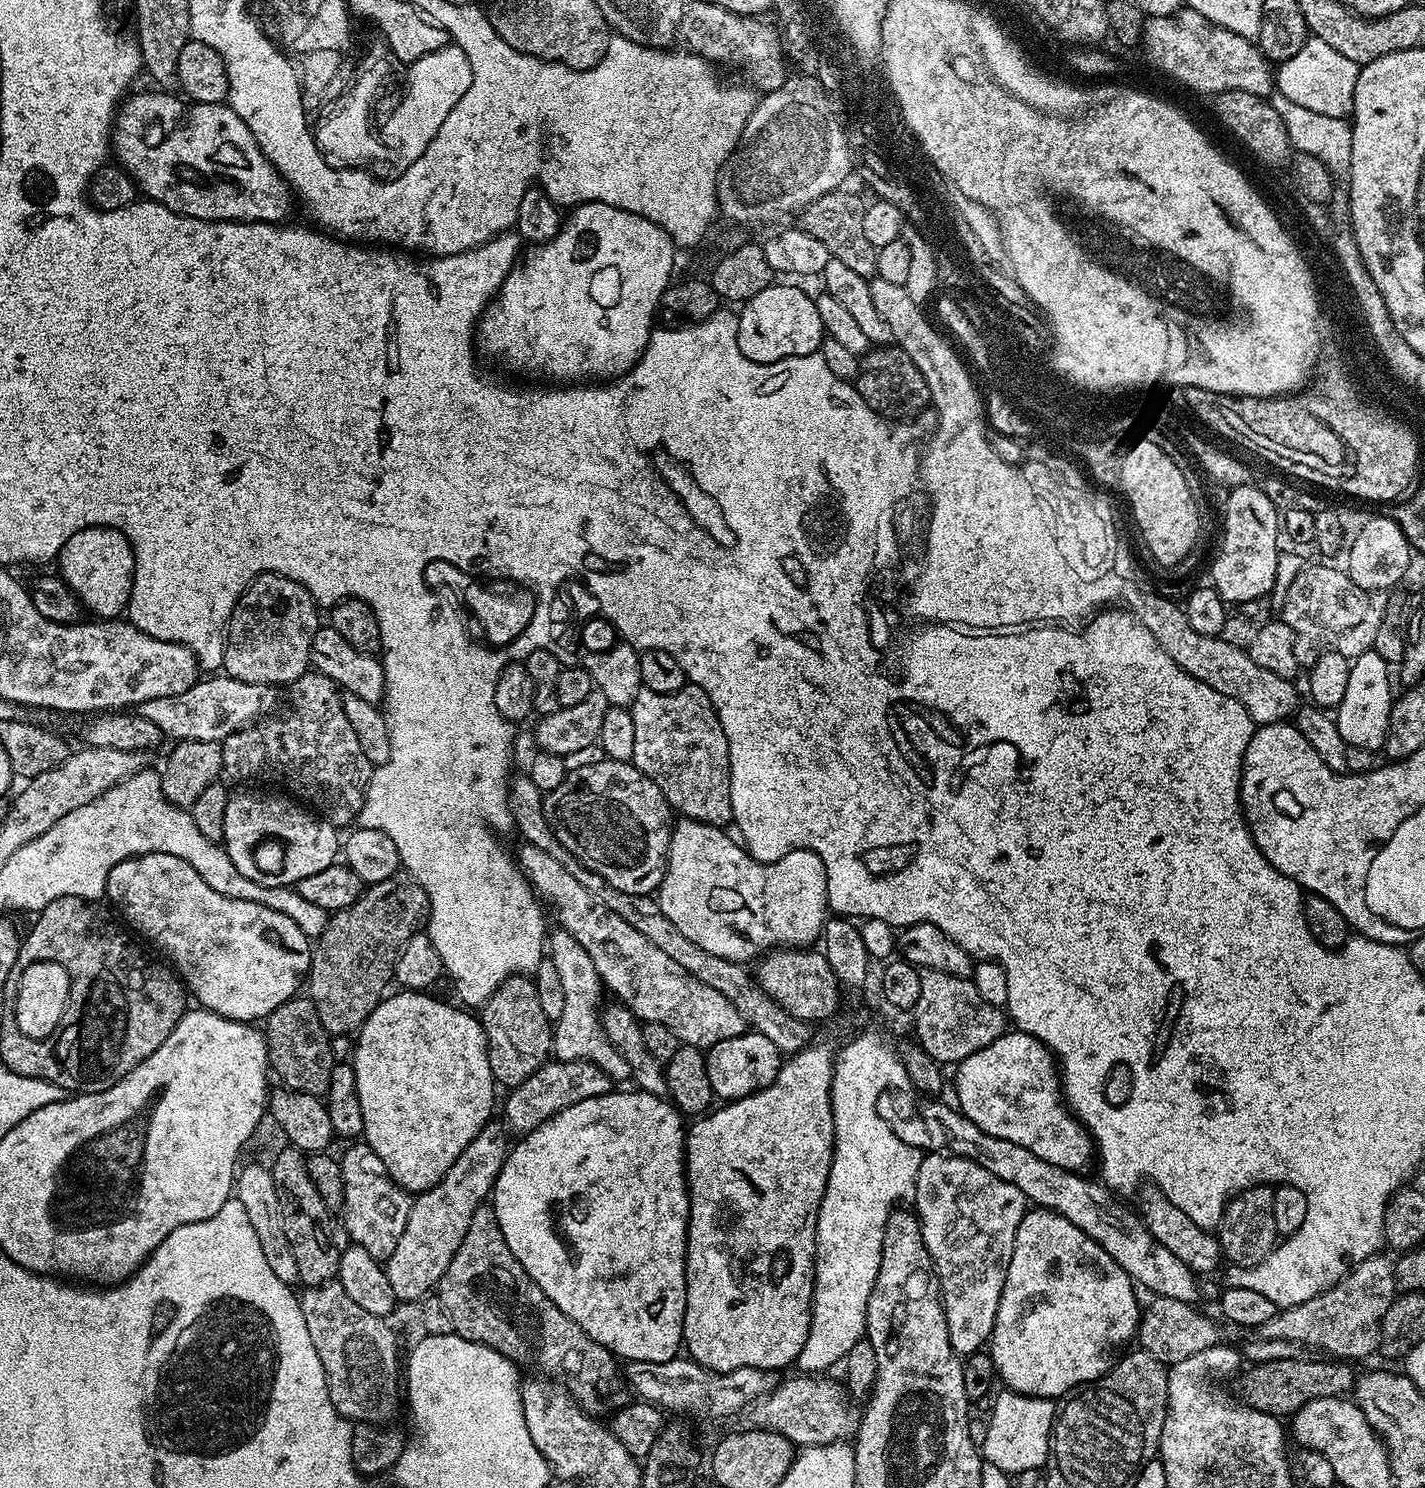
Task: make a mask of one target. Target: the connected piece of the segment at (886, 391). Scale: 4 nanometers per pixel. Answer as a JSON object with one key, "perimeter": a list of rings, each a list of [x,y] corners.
{"perimeter":[[[876,346],[864,353],[860,372],[854,381],[854,391],[862,394],[867,407],[885,418],[915,417],[929,407],[932,398],[922,370],[918,370],[910,355],[897,346]]]}

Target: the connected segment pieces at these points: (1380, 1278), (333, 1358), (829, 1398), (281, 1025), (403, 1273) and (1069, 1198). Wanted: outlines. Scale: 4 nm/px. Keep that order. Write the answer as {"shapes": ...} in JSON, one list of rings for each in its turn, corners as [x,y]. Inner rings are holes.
{"shapes":[[[[1384,1254],[1367,1256],[1343,1280],[1322,1294],[1295,1304],[1293,1308],[1277,1311],[1276,1316],[1264,1324],[1262,1336],[1265,1340],[1285,1340],[1297,1346],[1305,1344],[1340,1362],[1364,1360],[1379,1349],[1380,1323],[1397,1295],[1393,1261],[1387,1260]]],[[[338,1282],[305,1287],[299,1297],[302,1318],[306,1318],[310,1342],[314,1342],[314,1350],[318,1350],[334,1410],[356,1424],[387,1425],[387,1420],[395,1414],[396,1407],[402,1404],[402,1352],[400,1356],[400,1348],[396,1345],[396,1336],[388,1325],[389,1321],[383,1316],[375,1316],[362,1310],[362,1306],[357,1306]]],[[[796,1374],[793,1380],[781,1379],[777,1383],[776,1389],[772,1391],[768,1396],[764,1396],[761,1400],[755,1400],[748,1408],[744,1409],[742,1413],[742,1422],[744,1428],[761,1428],[762,1430],[770,1430],[771,1432],[777,1432],[782,1434],[785,1438],[792,1443],[793,1446],[811,1446],[813,1444],[838,1444],[841,1442],[848,1442],[855,1437],[856,1431],[860,1428],[860,1417],[862,1415],[859,1407],[855,1408],[854,1405],[848,1401],[850,1399],[849,1393],[846,1391],[845,1385],[838,1379],[836,1380],[824,1380],[828,1378],[821,1378],[816,1374]]],[[[297,994],[282,1002],[282,1006],[266,1017],[262,1031],[268,1042],[268,1063],[275,1079],[277,1076],[280,1079],[277,1081],[291,1092],[323,1097],[330,1086],[330,1070],[338,1063],[338,1056],[332,1053],[333,1037],[322,1026],[312,999]]],[[[489,1122],[478,1138],[458,1154],[458,1162],[450,1166],[442,1182],[413,1199],[406,1230],[402,1230],[402,1238],[398,1238],[398,1246],[394,1246],[394,1254],[390,1254],[386,1262],[397,1301],[423,1301],[439,1285],[442,1274],[446,1274],[446,1266],[450,1266],[450,1258],[454,1258],[458,1246],[462,1246],[466,1238],[466,1230],[470,1230],[474,1210],[491,1197],[492,1187],[510,1151],[509,1133],[503,1123],[496,1123]]],[[[930,1102],[922,1110],[924,1134],[929,1144],[927,1147],[931,1151],[947,1149],[951,1155],[978,1162],[996,1178],[1002,1178],[1004,1182],[1022,1190],[1029,1205],[1062,1214],[1066,1222],[1074,1222],[1074,1226],[1078,1226],[1082,1234],[1094,1238],[1094,1242],[1098,1242],[1098,1246],[1102,1246],[1102,1250],[1106,1250],[1106,1254],[1110,1254],[1110,1258],[1114,1258],[1114,1262],[1118,1262],[1118,1266],[1126,1270],[1128,1277],[1141,1289],[1144,1287],[1146,1291],[1152,1292],[1148,1294],[1153,1297],[1165,1296],[1187,1304],[1196,1304],[1201,1299],[1200,1284],[1186,1262],[1174,1258],[1174,1254],[1170,1254],[1166,1246],[1158,1243],[1148,1233],[1148,1228],[1139,1215],[1133,1209],[1131,1212],[1126,1205],[1119,1204],[1103,1183],[1084,1180],[1085,1177],[1079,1173],[1050,1166],[1030,1150],[986,1134],[959,1109],[950,1106],[942,1102]]]]}

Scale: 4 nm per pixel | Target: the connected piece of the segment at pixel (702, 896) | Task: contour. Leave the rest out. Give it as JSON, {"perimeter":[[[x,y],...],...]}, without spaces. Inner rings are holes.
{"perimeter":[[[687,818],[681,819],[673,827],[670,846],[668,847],[668,870],[665,872],[664,881],[660,883],[658,889],[658,899],[662,914],[666,914],[666,918],[670,918],[670,922],[674,922],[674,926],[678,926],[678,930],[682,930],[682,934],[686,934],[686,938],[690,938],[690,942],[694,942],[694,946],[702,946],[702,950],[710,950],[710,954],[718,954],[718,958],[726,958],[735,964],[747,965],[749,962],[763,956],[764,953],[778,948],[808,948],[815,945],[812,943],[815,940],[817,943],[821,939],[825,923],[830,916],[828,879],[826,878],[826,866],[822,862],[822,858],[818,858],[818,854],[814,854],[810,850],[799,848],[790,854],[786,854],[778,862],[763,864],[748,855],[747,848],[741,846],[735,839],[732,841],[727,836],[728,834],[725,829],[715,828],[709,824],[703,824],[697,820]]]}

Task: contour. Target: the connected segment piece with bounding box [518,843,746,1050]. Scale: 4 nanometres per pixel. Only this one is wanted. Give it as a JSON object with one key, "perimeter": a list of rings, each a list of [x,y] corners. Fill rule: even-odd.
{"perimeter":[[[521,843],[518,863],[521,872],[532,885],[532,891],[541,901],[548,900],[547,907],[556,911],[556,920],[563,931],[568,932],[590,954],[594,970],[598,970],[609,993],[616,992],[615,999],[624,1004],[636,1019],[649,1024],[661,1024],[679,1038],[681,1045],[707,1050],[726,1038],[738,1038],[746,1031],[742,1014],[734,1010],[730,998],[718,994],[711,986],[698,982],[678,962],[673,962],[663,950],[658,950],[650,938],[642,938],[630,922],[618,918],[614,910],[602,906],[562,862],[550,858],[538,846]]]}

